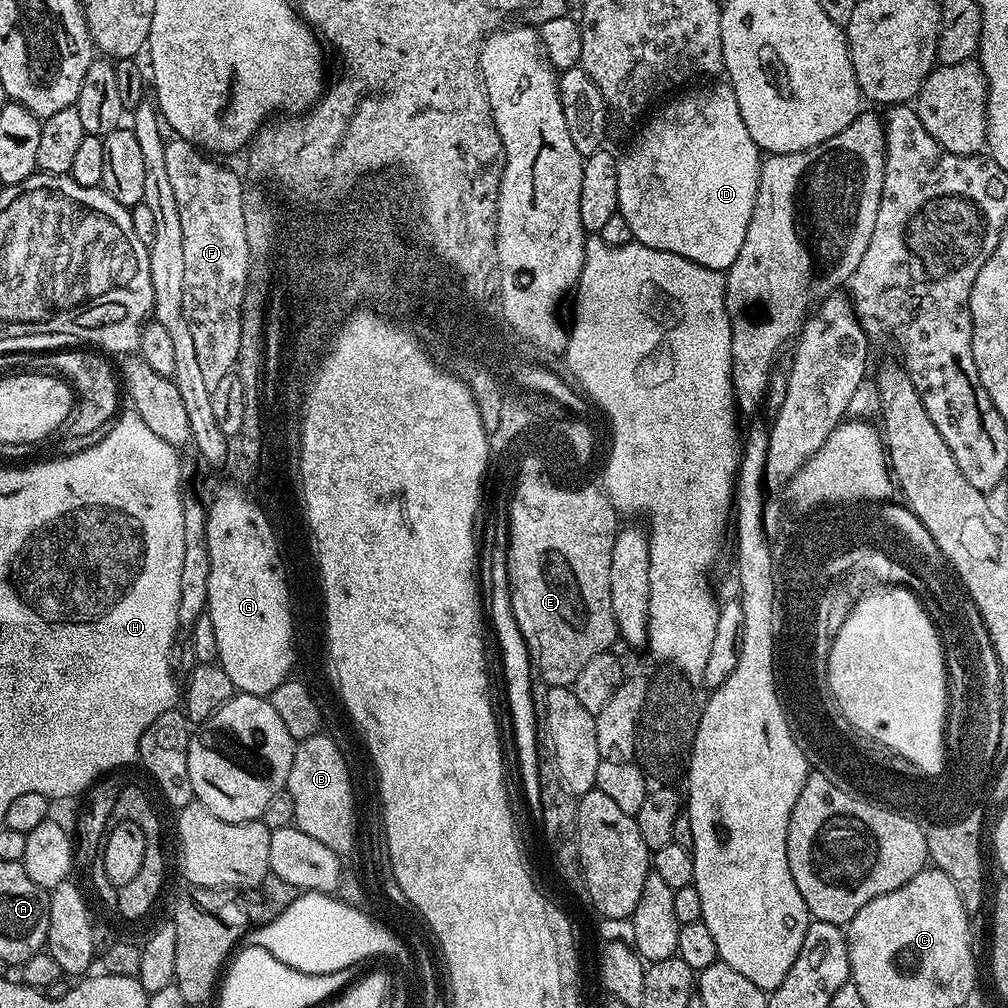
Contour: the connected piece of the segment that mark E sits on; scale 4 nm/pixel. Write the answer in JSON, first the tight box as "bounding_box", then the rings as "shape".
{"bounding_box":[508,460,618,688],"shape":[[[528,460],[524,464],[523,479],[514,480],[516,493],[508,504],[508,574],[509,590],[512,592],[512,604],[514,618],[518,621],[522,638],[525,639],[529,648],[529,658],[537,677],[545,680],[548,688],[567,688],[575,685],[578,674],[582,674],[582,666],[594,658],[594,654],[602,654],[613,647],[612,643],[617,643],[618,633],[614,622],[614,610],[610,606],[610,554],[614,550],[616,533],[618,531],[618,514],[609,511],[608,504],[602,499],[602,494],[595,486],[587,486],[582,492],[564,492],[553,488],[553,483],[546,482],[541,475],[540,464]]]}

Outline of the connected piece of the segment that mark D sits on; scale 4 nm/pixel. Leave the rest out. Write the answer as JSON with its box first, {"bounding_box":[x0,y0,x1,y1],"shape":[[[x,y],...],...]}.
{"bounding_box":[617,82,762,273],"shape":[[[712,82],[709,88],[696,88],[677,100],[672,100],[640,133],[636,141],[629,146],[617,159],[618,166],[618,210],[622,218],[630,226],[633,241],[642,246],[650,246],[654,250],[662,250],[670,254],[678,254],[682,258],[690,258],[690,262],[698,262],[698,266],[706,266],[710,270],[727,273],[728,267],[738,258],[738,250],[742,250],[742,242],[746,239],[746,226],[750,226],[750,214],[754,214],[754,202],[758,194],[760,181],[760,166],[762,149],[750,138],[750,130],[746,130],[746,122],[742,122],[742,110],[738,110],[738,98],[731,84],[727,82]]]}

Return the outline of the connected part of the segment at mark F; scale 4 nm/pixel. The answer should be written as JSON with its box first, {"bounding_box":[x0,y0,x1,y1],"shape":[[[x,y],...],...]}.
{"bounding_box":[166,139,252,389],"shape":[[[169,139],[166,143],[166,171],[170,187],[174,190],[174,202],[178,202],[178,218],[182,222],[182,246],[186,261],[186,286],[182,294],[182,310],[186,326],[194,342],[194,351],[202,379],[214,389],[222,378],[235,369],[241,341],[244,296],[250,287],[252,271],[252,247],[248,241],[249,209],[246,205],[246,184],[236,172],[215,164],[211,155],[205,154],[189,140]]]}

